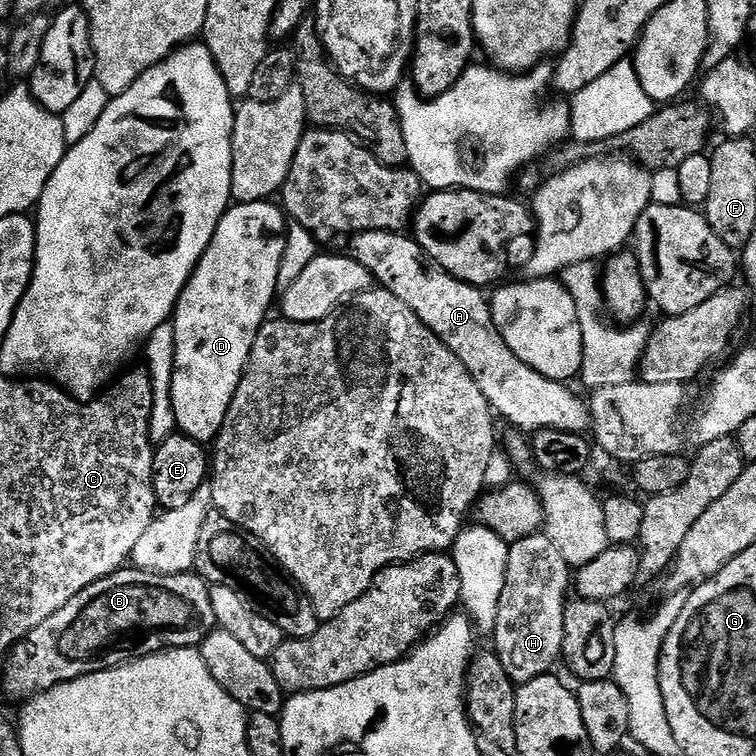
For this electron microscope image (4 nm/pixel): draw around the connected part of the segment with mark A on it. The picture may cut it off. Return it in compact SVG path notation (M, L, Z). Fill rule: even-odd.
M386 230L358 232L347 241L347 251L352 259L366 266L379 287L394 294L394 298L402 298L402 302L426 322L428 329L458 354L458 362L470 370L474 382L478 382L478 390L486 394L497 417L505 416L513 429L524 434L547 428L587 433L592 428L592 413L585 397L583 400L575 396L567 383L546 378L526 366L526 362L506 346L498 326L494 326L489 297L481 289L442 270L424 253L415 238L404 235L408 234Z

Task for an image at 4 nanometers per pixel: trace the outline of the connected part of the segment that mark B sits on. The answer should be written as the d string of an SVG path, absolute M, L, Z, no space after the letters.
M125 566L86 586L86 590L70 598L70 602L66 602L58 614L50 614L42 626L34 626L28 636L16 643L6 660L8 669L4 672L4 692L12 700L27 702L33 696L79 676L105 672L108 668L117 668L131 660L153 656L155 652L167 652L170 648L199 649L204 639L217 627L214 605L210 602L210 585L203 576L195 571L163 576Z

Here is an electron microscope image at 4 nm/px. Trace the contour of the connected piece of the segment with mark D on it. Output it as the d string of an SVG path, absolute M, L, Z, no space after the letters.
M271 199L249 204L233 203L218 222L218 230L214 230L210 246L206 246L192 277L182 290L170 323L174 326L176 355L172 367L172 409L176 427L185 436L201 442L215 441L222 430L222 422L226 422L226 410L230 410L230 402L238 390L254 338L258 338L258 330L269 319L268 307L272 299L278 296L289 223L283 207Z

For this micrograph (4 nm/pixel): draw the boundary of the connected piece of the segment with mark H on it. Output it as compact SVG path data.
M537 534L530 538L522 538L522 542L514 542L508 546L508 561L506 562L506 586L502 586L502 598L498 602L498 618L494 630L490 634L490 640L493 640L496 657L506 666L506 674L510 674L513 684L519 686L530 682L539 676L547 676L553 671L552 668L557 663L561 663L564 655L564 610L570 603L570 567L566 559L562 558L562 553L554 546L554 542L545 534Z

